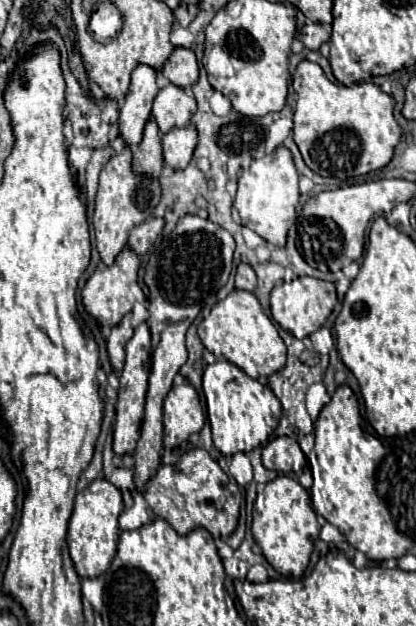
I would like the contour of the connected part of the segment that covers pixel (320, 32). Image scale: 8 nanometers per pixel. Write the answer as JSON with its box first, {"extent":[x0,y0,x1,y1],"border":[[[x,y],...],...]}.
{"extent":[298,22,330,50],"border":[[[306,22],[306,26],[298,32],[298,38],[304,42],[306,48],[310,48],[310,50],[318,50],[324,42],[330,40],[330,34],[324,30],[322,24]]]}

